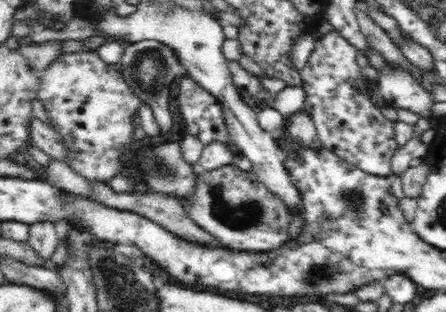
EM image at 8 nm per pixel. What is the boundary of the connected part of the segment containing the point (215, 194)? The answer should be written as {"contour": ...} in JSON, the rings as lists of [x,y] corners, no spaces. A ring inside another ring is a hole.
{"contour":[[[225,165],[209,172],[199,171],[195,182],[195,191],[190,198],[184,200],[188,216],[199,224],[207,233],[217,237],[225,247],[243,249],[246,252],[268,252],[289,242],[289,224],[292,213],[283,200],[255,176],[251,171],[241,171],[235,165]]]}

